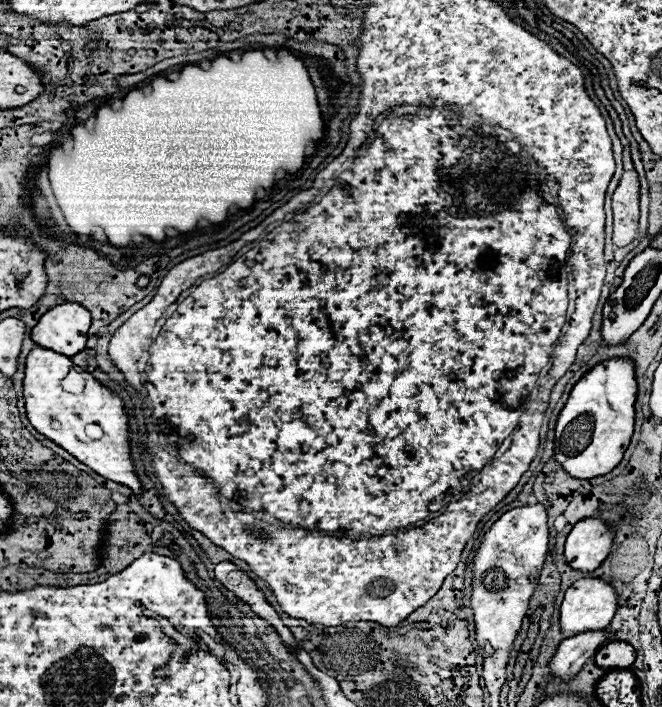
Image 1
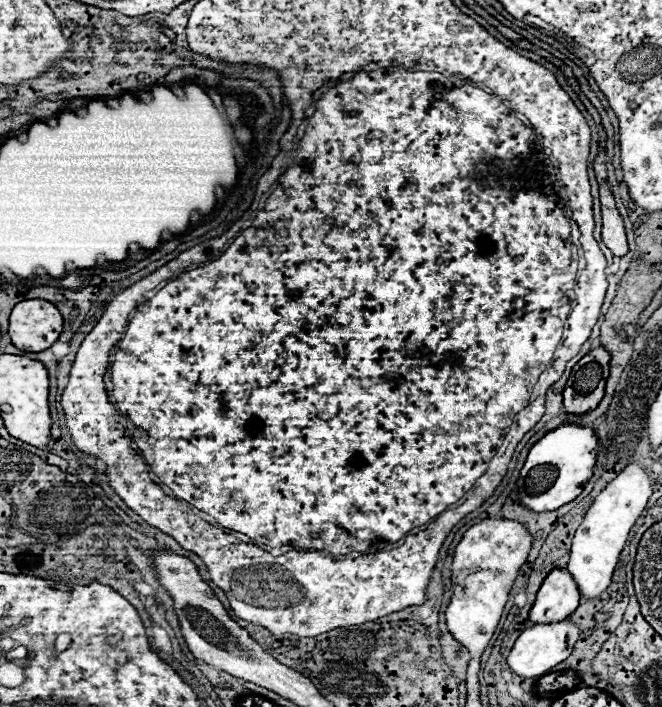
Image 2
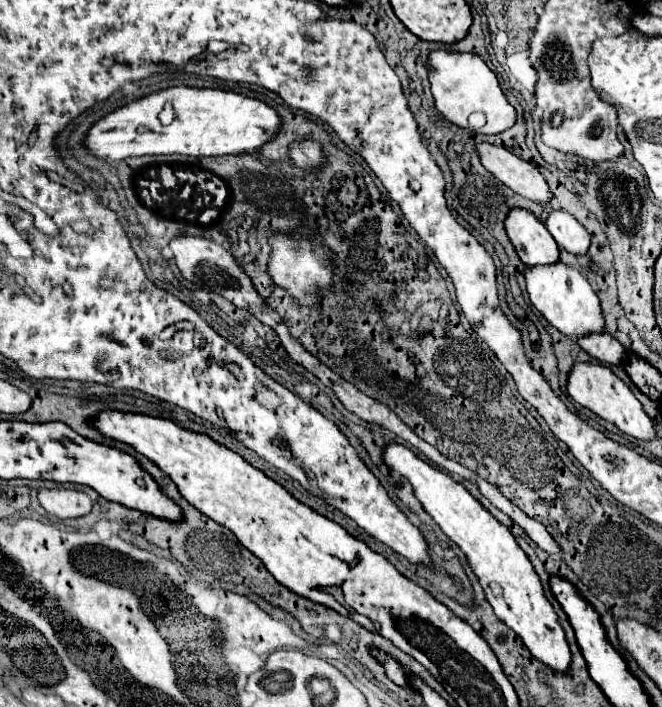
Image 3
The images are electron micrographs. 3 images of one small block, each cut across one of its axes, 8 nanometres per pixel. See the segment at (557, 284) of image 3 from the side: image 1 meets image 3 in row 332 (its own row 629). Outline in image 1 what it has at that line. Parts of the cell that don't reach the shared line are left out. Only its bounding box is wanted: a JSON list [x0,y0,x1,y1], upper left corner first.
[560,578,618,636]

